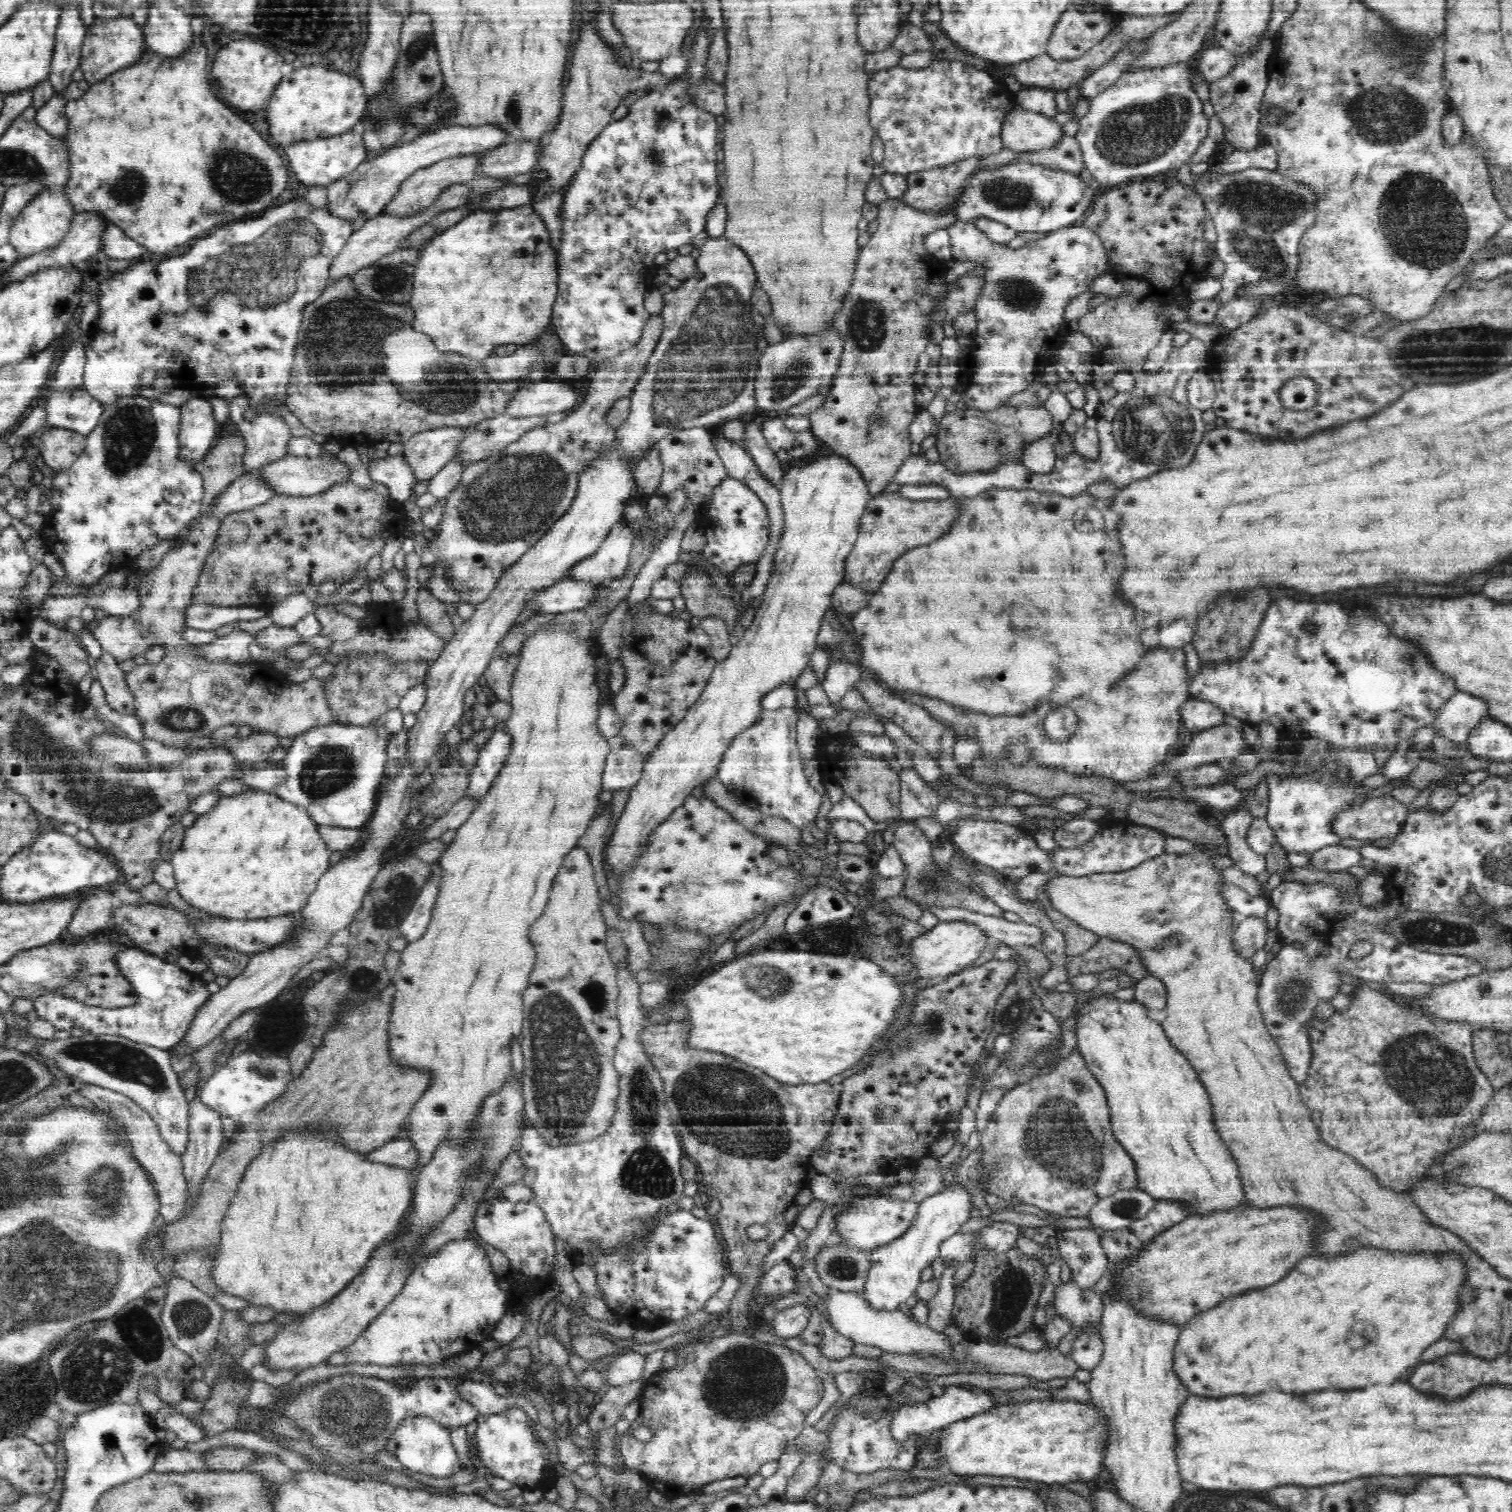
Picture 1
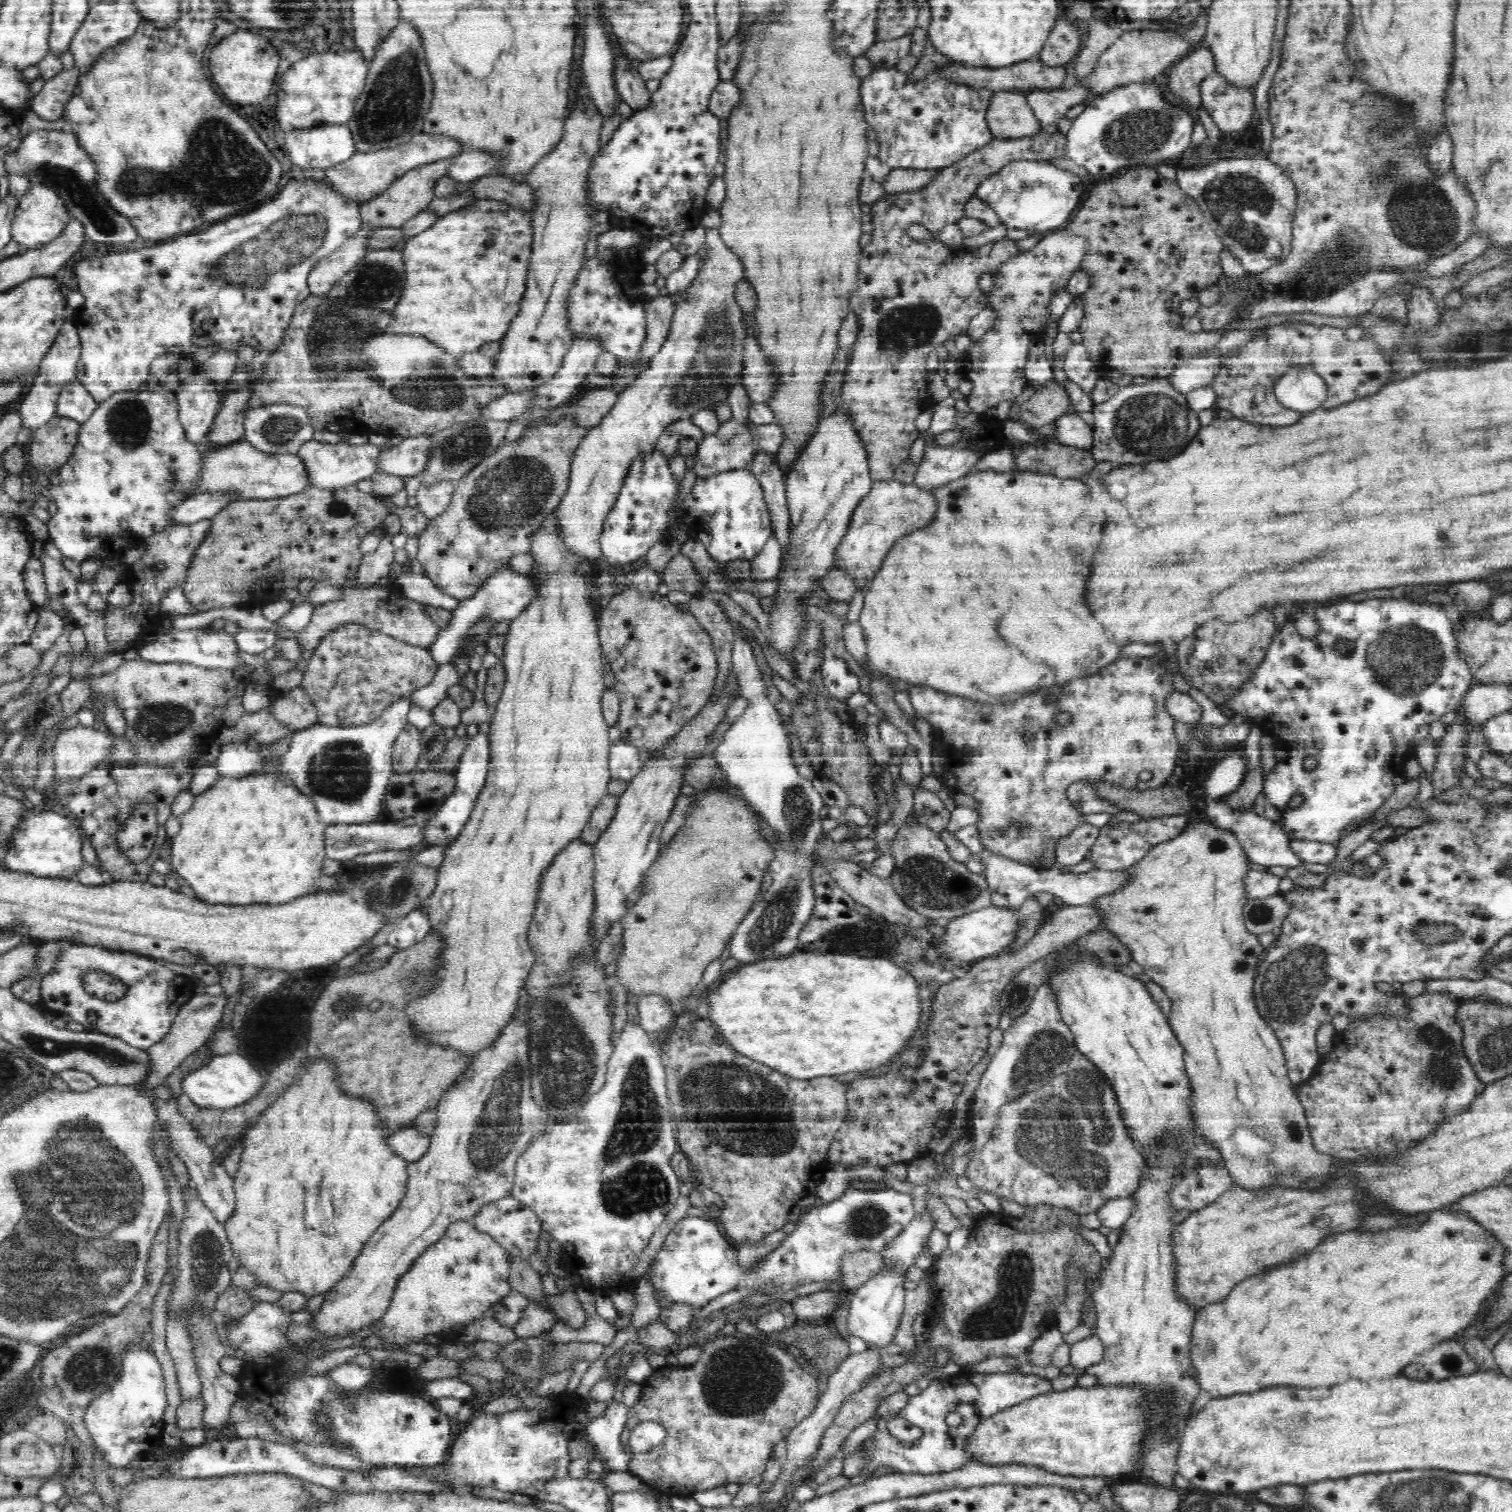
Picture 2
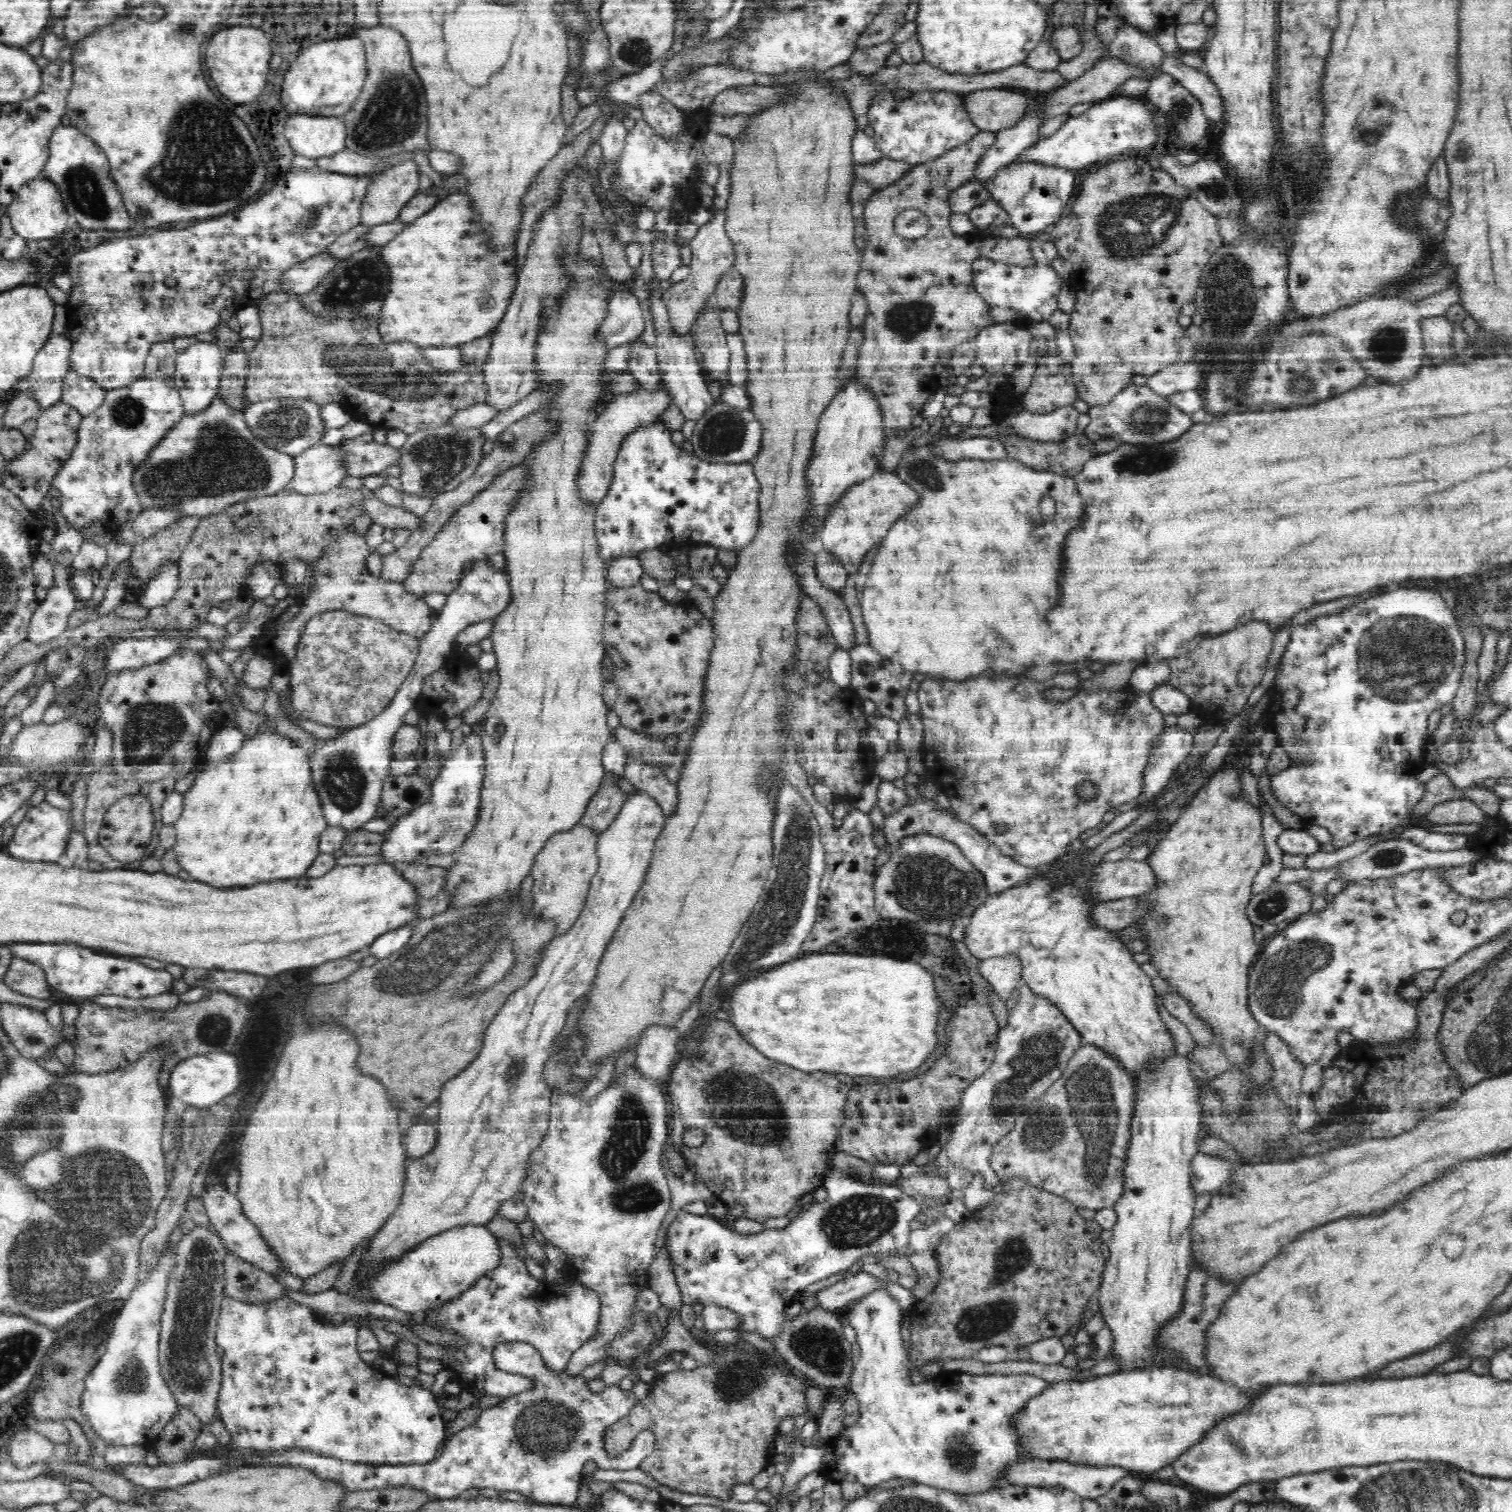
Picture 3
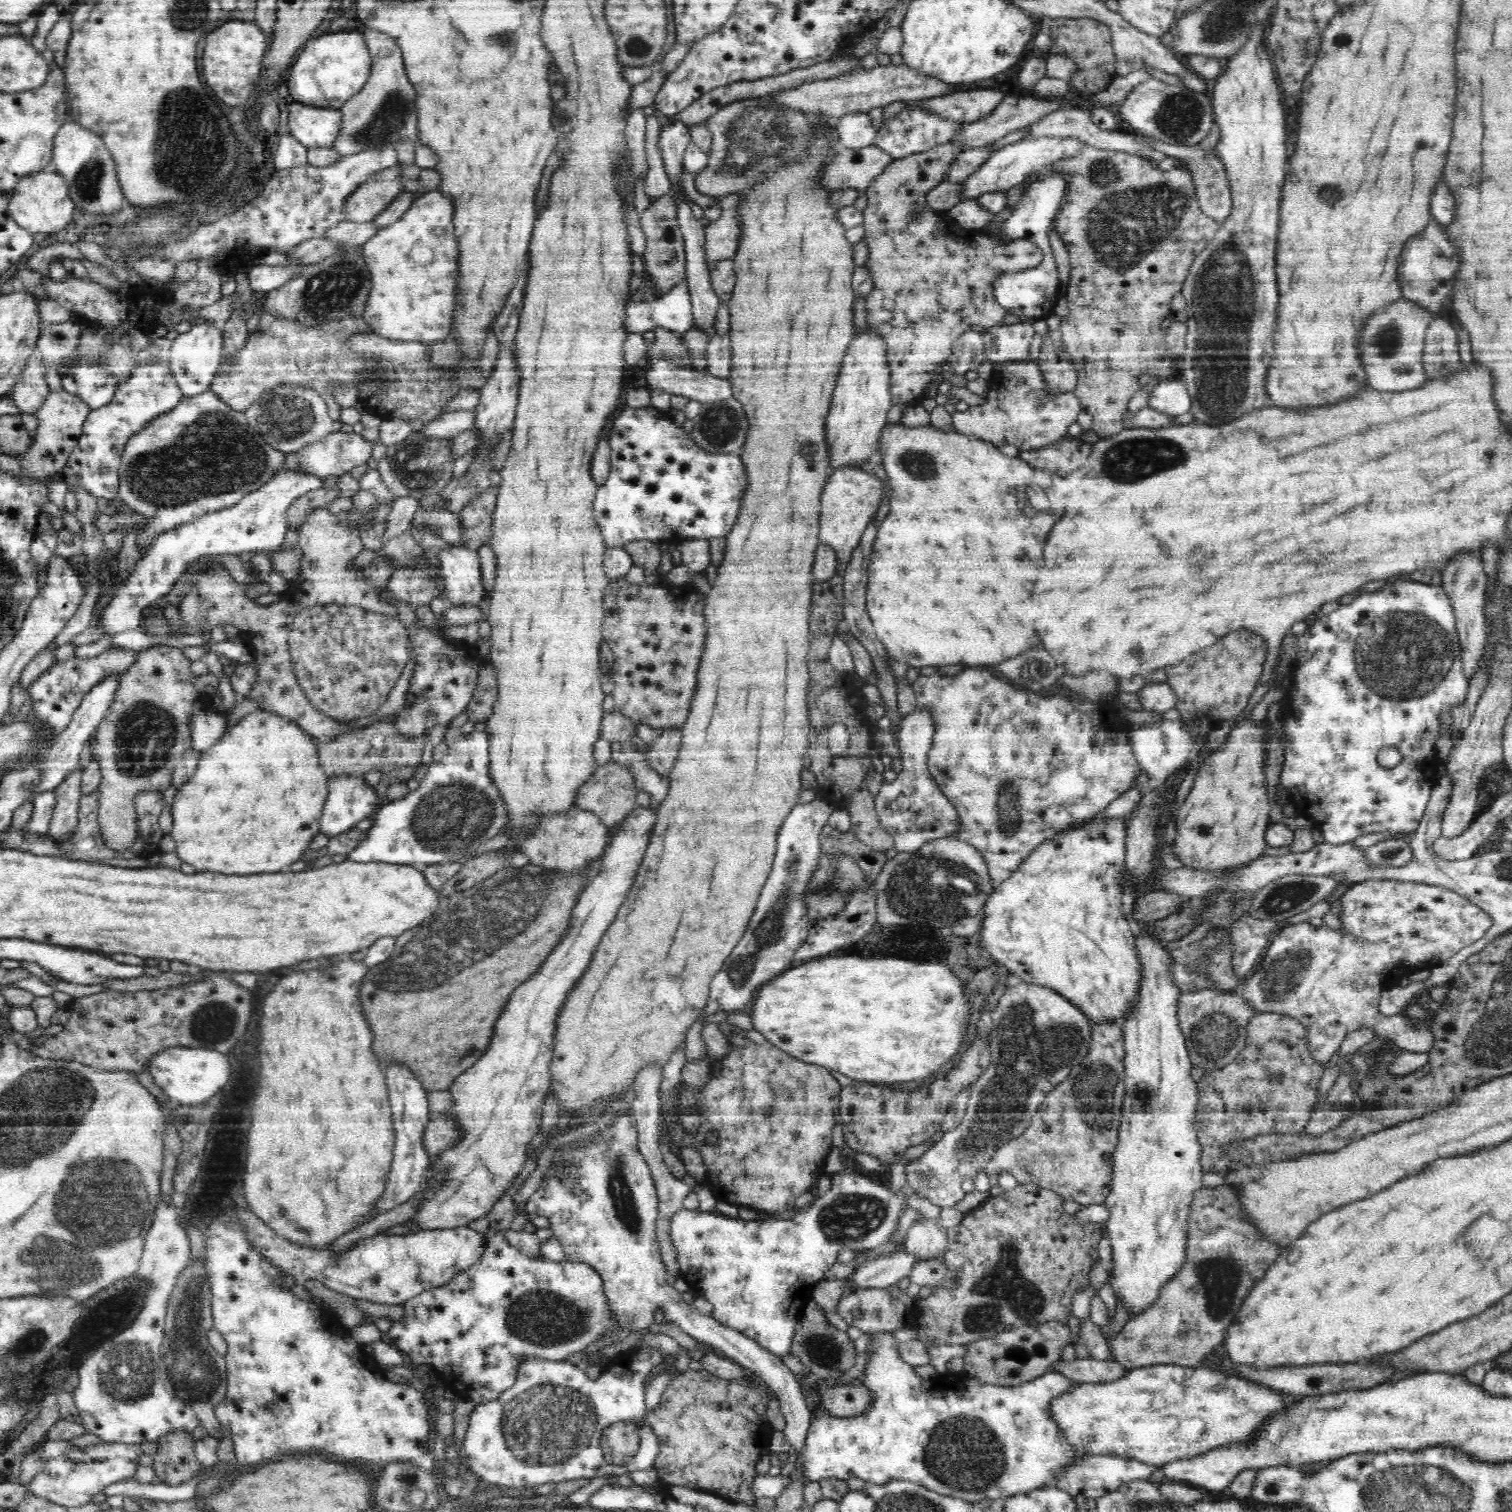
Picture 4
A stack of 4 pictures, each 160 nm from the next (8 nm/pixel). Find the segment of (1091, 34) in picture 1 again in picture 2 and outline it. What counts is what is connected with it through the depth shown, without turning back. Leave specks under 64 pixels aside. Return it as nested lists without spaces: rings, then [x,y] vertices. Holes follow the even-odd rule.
[[[1068,14],[1057,18],[1043,51],[1036,57],[1044,62],[1044,65],[1065,66],[1082,50],[1081,28],[1072,24],[1073,21],[1074,17]]]

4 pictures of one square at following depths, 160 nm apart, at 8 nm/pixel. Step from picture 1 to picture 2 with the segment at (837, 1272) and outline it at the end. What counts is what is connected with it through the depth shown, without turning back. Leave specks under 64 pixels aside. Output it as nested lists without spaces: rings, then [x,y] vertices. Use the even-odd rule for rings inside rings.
[[[860,1250],[846,1254],[842,1258],[840,1266],[841,1274],[838,1280],[852,1291],[884,1270],[883,1256],[881,1253],[871,1250]]]

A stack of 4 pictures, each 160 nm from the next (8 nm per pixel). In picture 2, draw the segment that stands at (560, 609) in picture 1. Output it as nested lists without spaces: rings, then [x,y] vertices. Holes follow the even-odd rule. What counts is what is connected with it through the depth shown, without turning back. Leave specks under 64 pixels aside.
[[[504,568],[500,572],[491,576],[486,583],[483,584],[479,594],[474,599],[461,600],[458,606],[452,611],[450,622],[439,630],[436,640],[431,644],[429,652],[435,658],[439,666],[449,664],[454,658],[454,653],[458,650],[461,636],[476,621],[484,617],[492,617],[496,621],[511,620],[526,608],[530,602],[534,602],[534,597],[538,594],[538,587],[528,576],[516,573],[512,568]]]

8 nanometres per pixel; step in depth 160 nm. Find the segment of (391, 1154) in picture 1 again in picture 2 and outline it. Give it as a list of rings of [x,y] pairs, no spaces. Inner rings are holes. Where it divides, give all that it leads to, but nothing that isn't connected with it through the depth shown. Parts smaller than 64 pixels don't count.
[[[406,1127],[400,1131],[389,1134],[386,1143],[394,1154],[400,1155],[406,1162],[416,1162],[426,1154],[429,1149],[431,1136],[420,1132],[415,1127]]]

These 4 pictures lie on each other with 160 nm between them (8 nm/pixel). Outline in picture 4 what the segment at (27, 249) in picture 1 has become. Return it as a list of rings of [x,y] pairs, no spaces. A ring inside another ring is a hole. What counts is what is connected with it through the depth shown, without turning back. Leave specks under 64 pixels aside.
[[[51,168],[34,175],[24,176],[8,197],[10,198],[8,210],[12,219],[34,235],[46,235],[59,231],[70,224],[72,214],[76,214],[74,203],[69,195],[69,185]]]

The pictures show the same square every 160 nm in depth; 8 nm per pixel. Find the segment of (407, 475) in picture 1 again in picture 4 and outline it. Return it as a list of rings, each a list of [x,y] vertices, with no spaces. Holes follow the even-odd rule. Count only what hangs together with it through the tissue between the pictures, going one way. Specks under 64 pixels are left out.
[[[297,470],[280,471],[260,490],[243,496],[234,506],[206,514],[191,523],[158,535],[148,552],[136,562],[128,578],[118,584],[116,594],[104,608],[99,621],[103,634],[112,638],[125,630],[138,630],[143,619],[142,610],[168,595],[183,575],[184,567],[192,563],[192,560],[207,555],[240,555],[243,552],[267,553],[280,550],[285,544],[286,532],[289,531],[285,513],[299,496],[322,487],[322,479]]]

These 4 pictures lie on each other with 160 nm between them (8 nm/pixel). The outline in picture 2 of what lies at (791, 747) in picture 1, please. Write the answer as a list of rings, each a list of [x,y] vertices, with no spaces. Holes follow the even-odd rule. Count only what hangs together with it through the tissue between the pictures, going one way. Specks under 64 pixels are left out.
[[[736,638],[732,646],[732,661],[738,673],[741,691],[748,701],[747,708],[725,732],[721,743],[713,751],[721,774],[725,779],[744,795],[744,800],[752,806],[760,816],[770,825],[775,832],[777,841],[773,844],[774,858],[769,863],[770,878],[772,883],[762,894],[762,899],[752,907],[752,912],[744,918],[744,922],[736,928],[734,938],[730,942],[730,956],[739,963],[752,963],[754,960],[764,960],[768,957],[788,956],[798,950],[800,932],[810,920],[816,902],[816,895],[812,889],[812,856],[817,853],[818,836],[823,834],[820,820],[820,808],[824,805],[822,797],[812,786],[812,782],[802,777],[790,758],[790,747],[786,744],[786,732],[782,728],[778,711],[774,710],[772,702],[768,699],[766,681],[758,667],[758,662],[753,654],[748,641]]]

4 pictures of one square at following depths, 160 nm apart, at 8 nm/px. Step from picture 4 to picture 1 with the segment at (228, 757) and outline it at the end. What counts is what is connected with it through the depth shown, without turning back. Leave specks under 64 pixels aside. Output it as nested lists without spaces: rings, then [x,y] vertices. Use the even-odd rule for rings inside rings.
[[[249,788],[241,794],[232,796],[221,796],[218,804],[210,808],[210,812],[202,814],[196,818],[194,824],[185,829],[184,838],[180,848],[172,854],[169,861],[174,867],[174,877],[176,877],[176,890],[184,901],[190,903],[192,907],[204,911],[208,916],[222,919],[256,918],[270,919],[280,918],[299,913],[307,903],[309,896],[316,890],[317,882],[328,868],[330,868],[331,852],[327,849],[327,844],[322,840],[318,832],[319,824],[312,819],[300,807],[286,803],[276,795],[265,794],[264,791]]]

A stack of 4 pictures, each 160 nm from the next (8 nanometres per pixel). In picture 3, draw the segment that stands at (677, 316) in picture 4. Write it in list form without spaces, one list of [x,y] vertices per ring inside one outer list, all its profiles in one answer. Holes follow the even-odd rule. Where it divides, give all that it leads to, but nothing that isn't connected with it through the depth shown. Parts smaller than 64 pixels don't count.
[[[629,290],[618,291],[609,299],[605,317],[596,339],[610,350],[619,344],[627,344],[644,332],[644,316],[638,299]]]

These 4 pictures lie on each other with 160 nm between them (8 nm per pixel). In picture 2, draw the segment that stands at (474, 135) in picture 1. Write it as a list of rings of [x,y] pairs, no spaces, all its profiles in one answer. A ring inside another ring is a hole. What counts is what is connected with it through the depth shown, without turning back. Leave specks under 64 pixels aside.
[[[420,132],[406,144],[399,144],[394,148],[365,153],[357,150],[356,154],[346,162],[325,170],[325,181],[333,190],[342,193],[342,197],[348,197],[350,201],[360,204],[372,200],[377,194],[384,192],[390,184],[394,184],[394,180],[398,180],[405,172],[423,164],[451,159],[462,150],[465,149],[455,138],[443,134]]]

